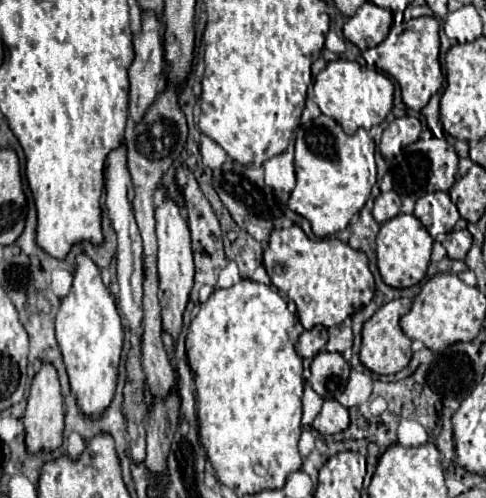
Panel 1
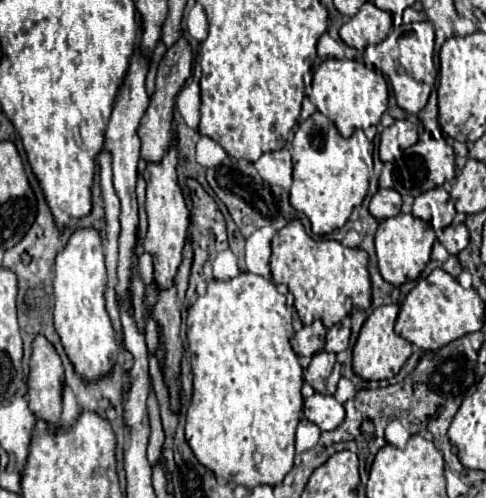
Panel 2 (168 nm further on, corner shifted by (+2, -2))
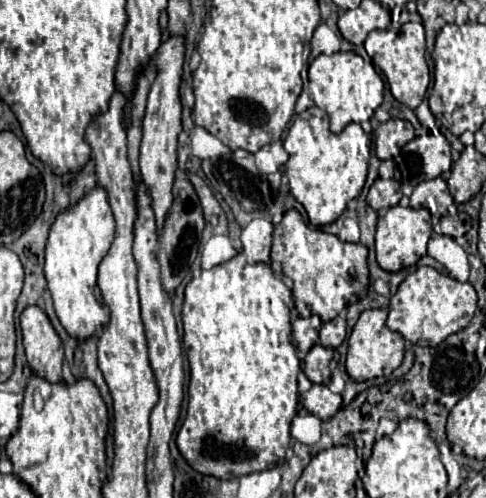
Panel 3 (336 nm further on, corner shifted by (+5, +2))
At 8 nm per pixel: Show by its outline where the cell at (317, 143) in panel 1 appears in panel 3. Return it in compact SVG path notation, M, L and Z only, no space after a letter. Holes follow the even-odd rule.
M318 107L296 115L284 141L284 149L290 153L284 175L288 177L290 193L304 205L310 225L324 227L334 223L344 213L348 201L360 195L366 181L371 144L370 135L366 135L358 123L350 123L338 135L330 133L328 115Z

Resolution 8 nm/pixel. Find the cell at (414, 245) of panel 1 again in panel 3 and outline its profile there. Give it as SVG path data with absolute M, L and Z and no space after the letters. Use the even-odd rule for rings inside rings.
M400 205L386 209L380 215L378 229L376 229L378 265L388 273L396 273L416 265L418 259L426 253L426 243L430 235L432 235L432 225L430 225L430 213L426 209L412 209L412 207L400 207Z

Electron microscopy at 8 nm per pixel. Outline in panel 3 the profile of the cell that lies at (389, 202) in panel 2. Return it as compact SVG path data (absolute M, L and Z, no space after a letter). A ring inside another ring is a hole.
M376 179L374 185L370 187L370 193L366 197L366 203L374 209L374 211L384 211L390 209L394 205L398 205L398 201L402 199L402 189L400 183L394 179Z

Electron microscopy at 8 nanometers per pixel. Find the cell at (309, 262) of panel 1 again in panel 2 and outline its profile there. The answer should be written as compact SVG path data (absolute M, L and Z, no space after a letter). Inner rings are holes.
M299 219L289 221L281 231L277 231L271 241L271 247L273 247L273 255L271 255L273 281L285 283L289 287L289 291L295 297L295 309L297 309L303 325L313 323L313 319L321 319L325 327L333 327L341 319L345 319L353 309L369 309L369 305L371 305L371 279L369 279L369 271L367 271L369 257L365 255L363 249L349 249L333 239L315 241L313 237L307 235L307 231Z

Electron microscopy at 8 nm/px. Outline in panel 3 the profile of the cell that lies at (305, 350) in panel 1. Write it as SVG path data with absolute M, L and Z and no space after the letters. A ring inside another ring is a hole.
M312 315L308 319L302 319L302 317L296 319L292 323L292 341L294 341L294 345L304 353L310 351L310 347L318 343L320 327L322 327L322 321L316 315Z

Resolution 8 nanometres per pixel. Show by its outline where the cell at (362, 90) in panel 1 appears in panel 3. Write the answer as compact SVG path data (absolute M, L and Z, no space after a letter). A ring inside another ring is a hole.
M338 51L334 55L318 55L308 68L308 93L314 103L328 113L330 131L340 133L348 123L364 123L382 103L384 81L372 63L366 63L354 51Z

